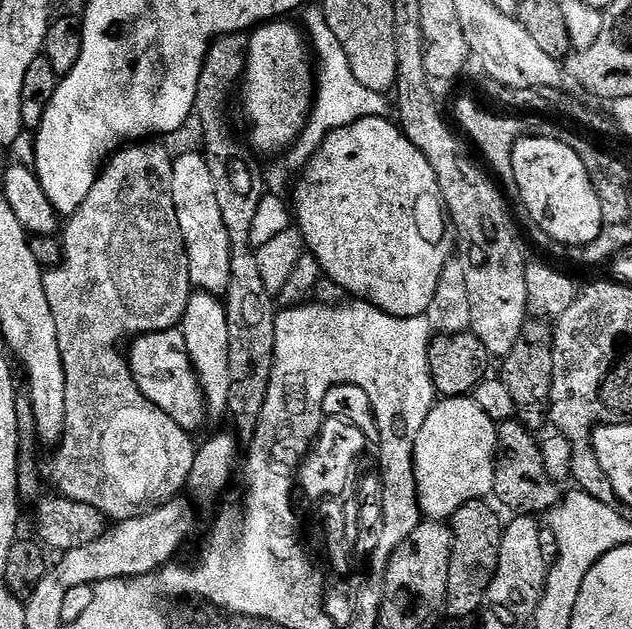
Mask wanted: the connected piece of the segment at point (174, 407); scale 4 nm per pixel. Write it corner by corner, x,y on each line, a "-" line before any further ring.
180,328
168,329
163,333
146,333
144,337
136,338
128,346
127,360
143,395
147,395
159,411
171,415
171,419
175,419
175,423
179,423
186,433
197,435
207,422
205,396
201,390
201,379
187,355
187,343

